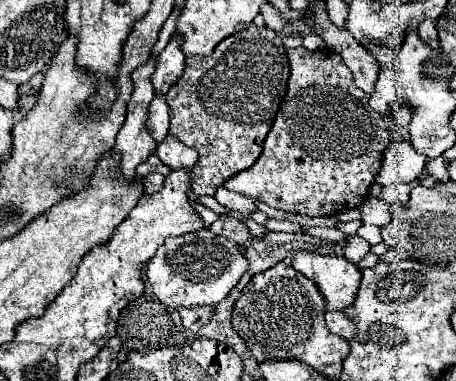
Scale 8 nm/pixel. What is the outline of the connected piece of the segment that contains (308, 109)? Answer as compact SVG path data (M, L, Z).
M297 47L289 49L287 55L291 63L289 87L277 119L265 139L265 149L253 167L227 179L223 187L247 195L253 201L263 201L273 209L309 217L337 215L341 211L359 207L367 199L367 189L375 181L375 175L381 167L383 151L389 145L393 133L397 133L399 125L395 119L389 119L389 115L379 115L369 107L369 95L353 83L349 67L331 49L307 51Z

